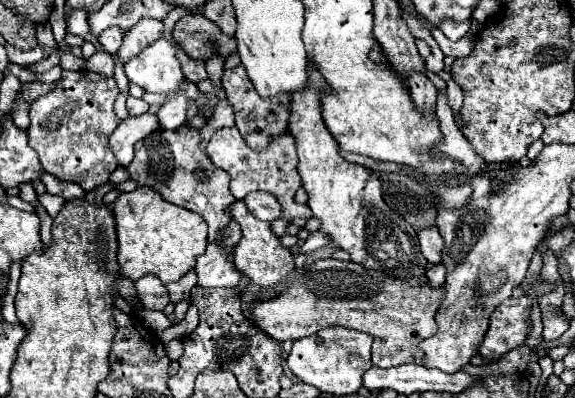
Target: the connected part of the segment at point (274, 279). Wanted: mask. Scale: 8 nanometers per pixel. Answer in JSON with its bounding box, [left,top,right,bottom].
[229,201,295,287]

